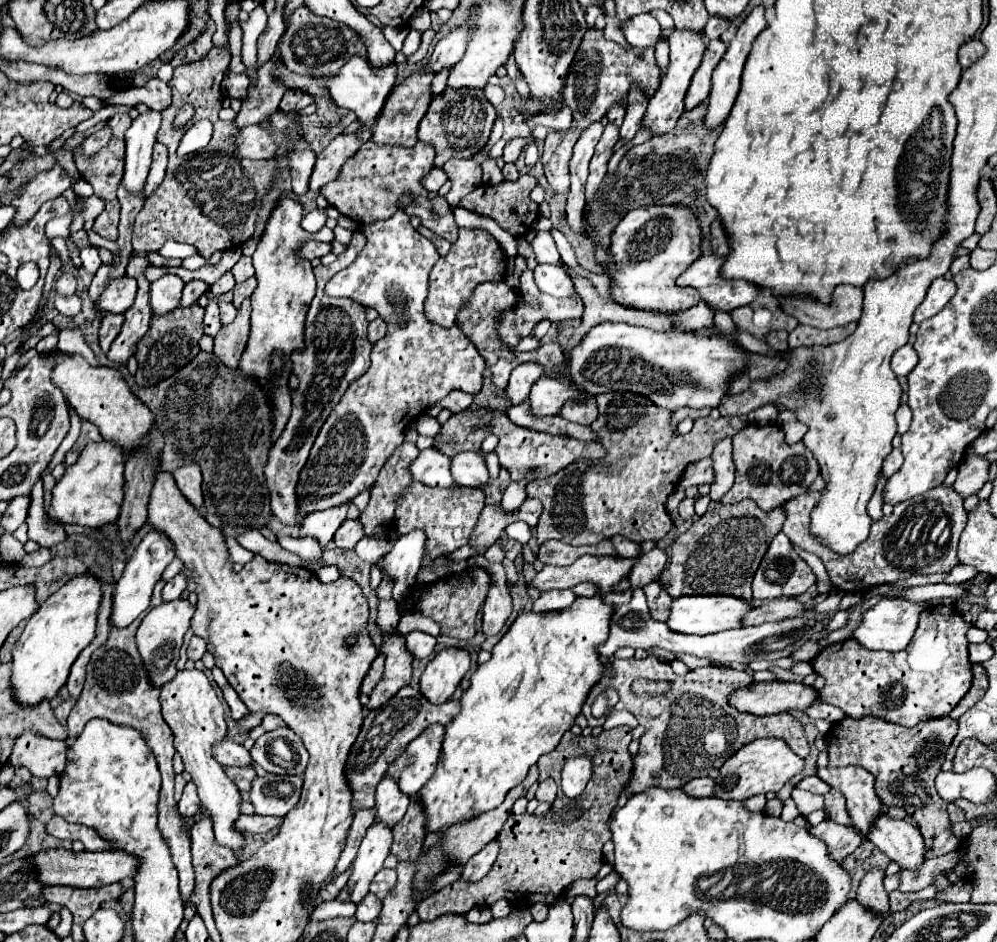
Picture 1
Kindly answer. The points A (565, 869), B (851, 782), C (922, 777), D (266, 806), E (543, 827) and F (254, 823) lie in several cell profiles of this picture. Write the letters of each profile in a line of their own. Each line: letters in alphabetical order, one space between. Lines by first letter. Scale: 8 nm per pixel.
A E
B
C
D
F

